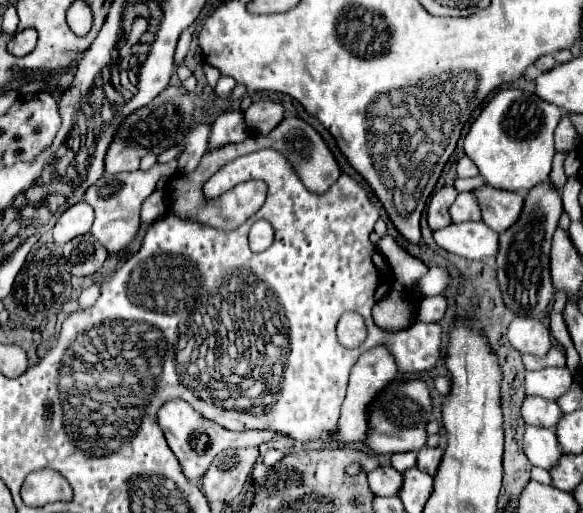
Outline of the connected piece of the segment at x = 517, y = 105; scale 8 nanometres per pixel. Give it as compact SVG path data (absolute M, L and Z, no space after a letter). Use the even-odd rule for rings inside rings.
M502 88L472 122L464 138L464 152L478 166L486 184L502 190L526 192L548 180L552 156L556 152L554 128L560 116L562 110L558 106L540 100L530 92Z

